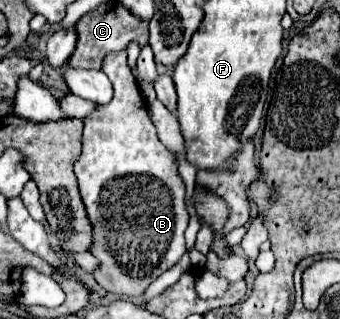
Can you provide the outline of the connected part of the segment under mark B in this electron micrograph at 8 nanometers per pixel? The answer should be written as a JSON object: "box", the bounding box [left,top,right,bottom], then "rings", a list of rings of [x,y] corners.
{"box":[75,53,189,299],"rings":[[[109,53],[103,61],[103,73],[111,79],[115,95],[111,103],[99,105],[89,117],[83,119],[83,153],[75,163],[75,175],[87,217],[93,225],[93,243],[89,253],[99,259],[99,267],[93,271],[93,277],[95,281],[101,279],[101,287],[105,291],[129,299],[143,295],[151,281],[155,281],[183,257],[183,233],[189,223],[189,213],[183,203],[185,185],[177,173],[173,153],[157,137],[155,125],[149,119],[147,103],[143,101],[139,85],[127,65],[127,53]]]}

